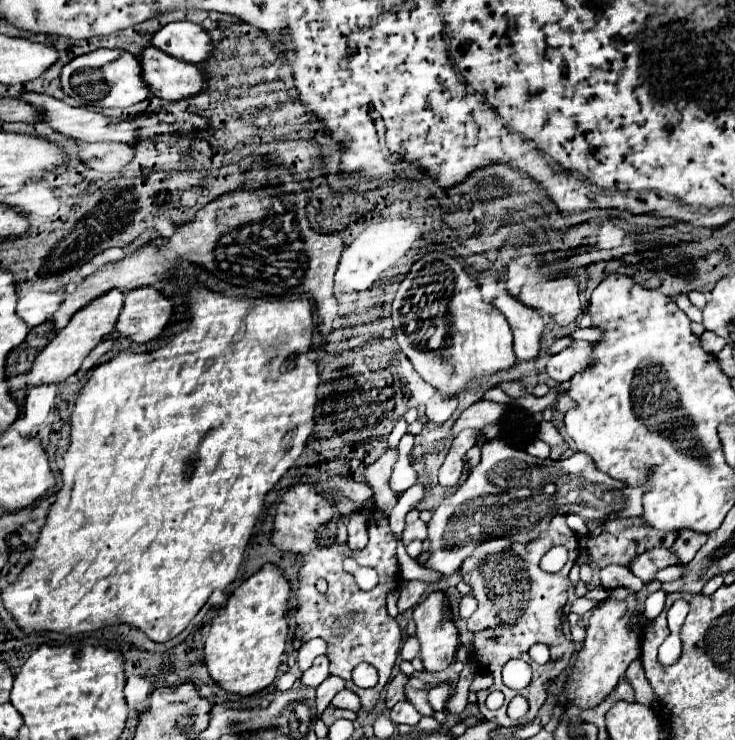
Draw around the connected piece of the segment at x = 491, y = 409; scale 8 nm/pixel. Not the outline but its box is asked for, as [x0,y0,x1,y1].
[450,400,508,438]

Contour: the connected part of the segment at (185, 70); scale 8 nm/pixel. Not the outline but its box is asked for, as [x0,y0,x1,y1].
[140,46,204,100]

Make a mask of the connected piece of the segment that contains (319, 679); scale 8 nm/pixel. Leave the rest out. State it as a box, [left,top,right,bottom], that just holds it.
[302,656,330,686]

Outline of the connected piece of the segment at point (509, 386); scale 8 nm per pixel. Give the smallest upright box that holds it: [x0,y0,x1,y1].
[498,380,528,400]

